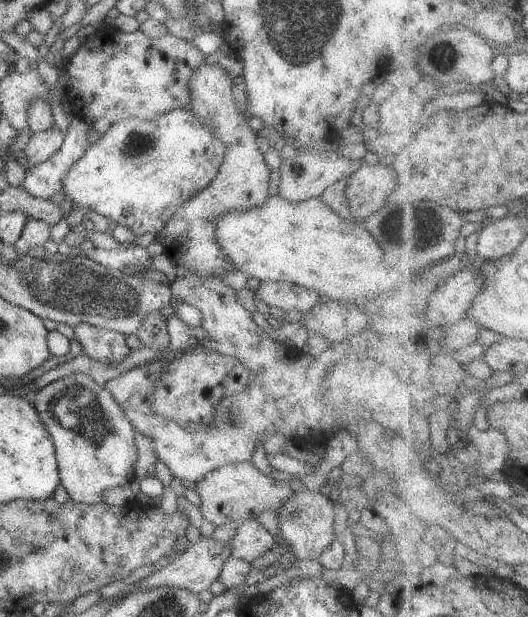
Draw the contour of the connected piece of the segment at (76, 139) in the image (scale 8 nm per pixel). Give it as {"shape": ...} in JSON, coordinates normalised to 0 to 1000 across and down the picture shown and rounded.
{"shape":[[[136,188],[116,241],[72,269],[53,272],[42,305],[74,323],[93,323],[114,311],[123,282],[170,237],[174,214],[174,194]]]}

